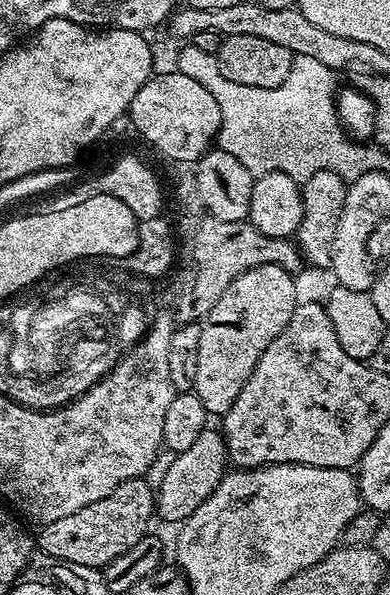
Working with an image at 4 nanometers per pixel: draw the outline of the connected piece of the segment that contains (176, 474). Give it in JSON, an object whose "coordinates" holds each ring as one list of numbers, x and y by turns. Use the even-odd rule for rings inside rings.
{"coordinates":[[208,427,200,431,199,437,192,442,188,451,173,454,169,458,170,466,162,473,162,482,156,485,156,513,166,521,181,523,186,521,212,491,222,481,228,472,228,454,226,439,217,428]]}

